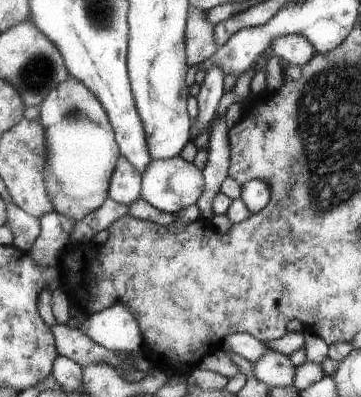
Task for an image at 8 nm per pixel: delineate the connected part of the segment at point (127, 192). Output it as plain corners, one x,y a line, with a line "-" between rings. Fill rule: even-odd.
121,153
111,179
109,198
128,206
140,197
142,197
142,175

